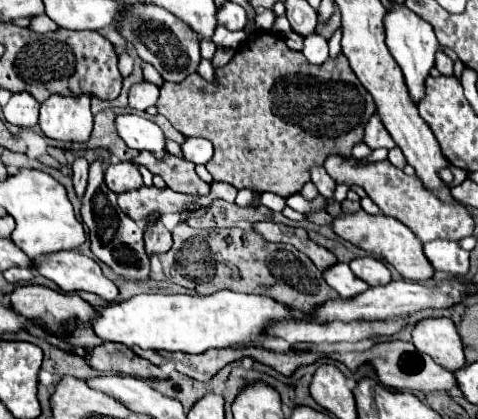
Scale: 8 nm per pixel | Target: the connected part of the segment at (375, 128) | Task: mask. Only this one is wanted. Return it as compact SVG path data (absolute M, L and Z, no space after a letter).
M373 115L365 127L365 133L363 133L363 143L371 149L393 149L395 147L395 141L389 137L389 133L385 133L385 127L381 125L381 119L377 115Z

